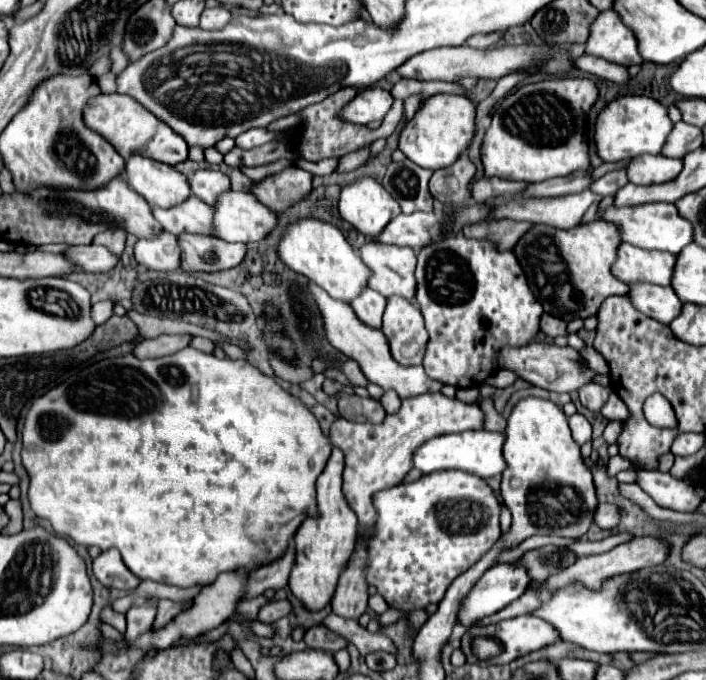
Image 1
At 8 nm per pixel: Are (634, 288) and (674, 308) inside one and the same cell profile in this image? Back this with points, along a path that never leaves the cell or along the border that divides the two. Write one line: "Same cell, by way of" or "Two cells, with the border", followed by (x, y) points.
Same cell, by way of (651, 301)

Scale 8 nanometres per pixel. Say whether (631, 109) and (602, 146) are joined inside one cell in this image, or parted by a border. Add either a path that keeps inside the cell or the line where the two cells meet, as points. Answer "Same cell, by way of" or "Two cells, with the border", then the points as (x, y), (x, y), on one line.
Same cell, by way of (636, 121), (621, 130)

